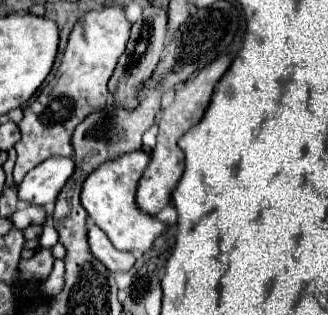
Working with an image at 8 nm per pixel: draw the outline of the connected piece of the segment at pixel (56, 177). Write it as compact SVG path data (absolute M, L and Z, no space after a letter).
M54 156L44 160L24 176L24 182L18 186L18 198L36 206L54 204L58 192L68 182L74 168L74 158Z

